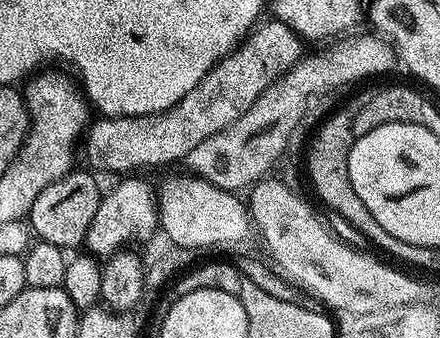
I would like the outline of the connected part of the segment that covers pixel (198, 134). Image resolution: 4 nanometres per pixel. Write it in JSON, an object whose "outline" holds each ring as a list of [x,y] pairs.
{"outline":[[[274,17],[268,19],[268,23],[260,22],[231,54],[224,57],[212,71],[205,73],[205,77],[201,77],[201,81],[197,81],[197,85],[193,85],[193,89],[189,89],[189,93],[185,93],[185,97],[181,97],[181,101],[177,101],[169,109],[152,115],[117,115],[96,118],[96,123],[94,120],[86,128],[87,144],[81,147],[81,151],[83,149],[87,154],[86,166],[96,172],[112,171],[113,174],[119,175],[115,177],[123,177],[128,173],[143,173],[146,167],[163,167],[166,163],[177,162],[178,159],[179,162],[186,160],[187,154],[196,145],[201,145],[205,137],[213,137],[213,133],[221,133],[221,129],[233,125],[233,121],[237,121],[237,117],[245,114],[253,105],[253,101],[257,101],[257,97],[261,97],[261,93],[269,89],[269,85],[276,83],[305,55],[305,50],[303,51],[305,43],[298,32],[282,23],[280,19]]]}

